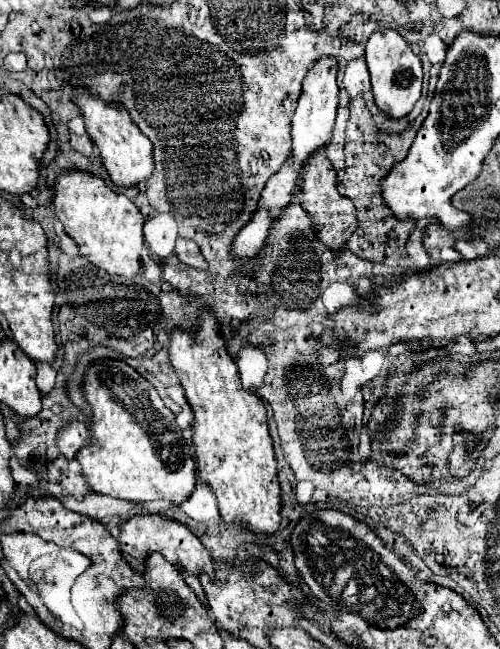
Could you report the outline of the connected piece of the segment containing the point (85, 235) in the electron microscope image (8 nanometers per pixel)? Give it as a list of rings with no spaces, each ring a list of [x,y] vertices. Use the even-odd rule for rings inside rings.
[[[67,173],[55,185],[55,217],[65,225],[69,237],[79,245],[81,255],[111,275],[133,279],[141,269],[141,247],[145,217],[125,195],[113,193],[101,177]]]

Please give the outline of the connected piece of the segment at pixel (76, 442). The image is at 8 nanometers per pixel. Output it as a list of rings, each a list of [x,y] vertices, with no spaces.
[[[71,423],[69,427],[61,429],[61,435],[57,435],[57,447],[67,459],[75,459],[77,453],[87,447],[93,441],[87,423]]]

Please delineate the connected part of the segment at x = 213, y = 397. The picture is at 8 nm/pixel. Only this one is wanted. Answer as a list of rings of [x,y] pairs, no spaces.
[[[201,311],[199,317],[201,317],[201,331],[197,333],[197,339],[191,339],[189,333],[185,331],[177,331],[177,335],[171,335],[171,343],[169,343],[171,365],[175,367],[175,373],[185,389],[185,397],[195,415],[193,445],[195,445],[195,457],[199,463],[199,477],[215,493],[217,507],[223,521],[239,523],[253,533],[275,535],[281,523],[281,515],[279,515],[281,489],[277,479],[277,461],[273,455],[273,441],[267,427],[265,403],[255,393],[249,393],[243,389],[237,365],[227,355],[223,339],[219,337],[219,325],[215,315]]]

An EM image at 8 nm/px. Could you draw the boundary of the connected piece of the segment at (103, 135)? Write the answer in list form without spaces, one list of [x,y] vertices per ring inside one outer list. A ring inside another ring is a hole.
[[[77,89],[77,95],[73,97],[73,103],[81,109],[81,115],[85,119],[85,129],[93,143],[99,147],[103,167],[107,169],[113,185],[117,187],[135,187],[141,181],[147,181],[155,169],[153,163],[153,145],[151,141],[139,131],[139,127],[131,121],[127,109],[123,105],[109,105],[101,101],[99,97]]]

